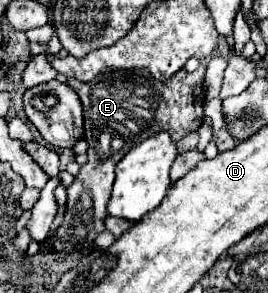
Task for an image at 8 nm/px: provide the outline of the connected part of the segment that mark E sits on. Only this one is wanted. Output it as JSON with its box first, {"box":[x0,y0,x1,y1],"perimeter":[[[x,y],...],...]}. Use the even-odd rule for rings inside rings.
{"box":[49,67,205,251],"perimeter":[[[199,67],[193,73],[177,71],[167,83],[155,81],[145,69],[113,71],[95,77],[89,83],[77,79],[67,79],[67,85],[79,95],[85,115],[85,141],[89,143],[89,163],[81,167],[81,173],[75,177],[75,183],[67,189],[67,211],[65,219],[73,219],[73,225],[59,225],[55,235],[49,239],[49,247],[61,249],[71,247],[79,251],[79,245],[93,243],[99,233],[105,231],[107,203],[111,197],[111,187],[115,179],[115,165],[119,159],[151,137],[157,131],[167,131],[173,141],[179,141],[191,131],[197,131],[203,123],[203,87],[205,67]]]}

